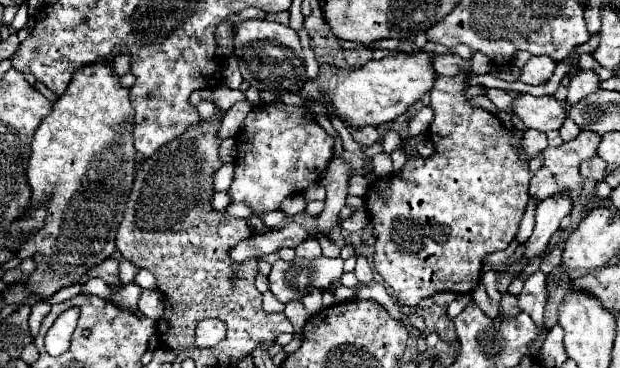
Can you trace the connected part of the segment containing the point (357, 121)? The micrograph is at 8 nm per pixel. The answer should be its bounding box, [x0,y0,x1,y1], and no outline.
[299,50,437,128]

